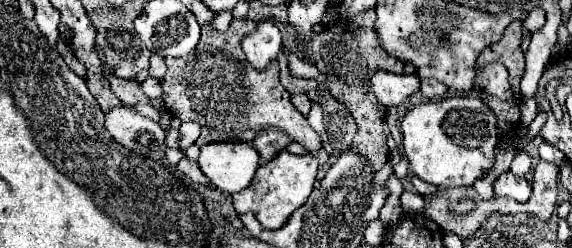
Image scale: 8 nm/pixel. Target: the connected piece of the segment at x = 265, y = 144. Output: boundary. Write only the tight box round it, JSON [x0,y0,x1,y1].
[252,127,274,163]

